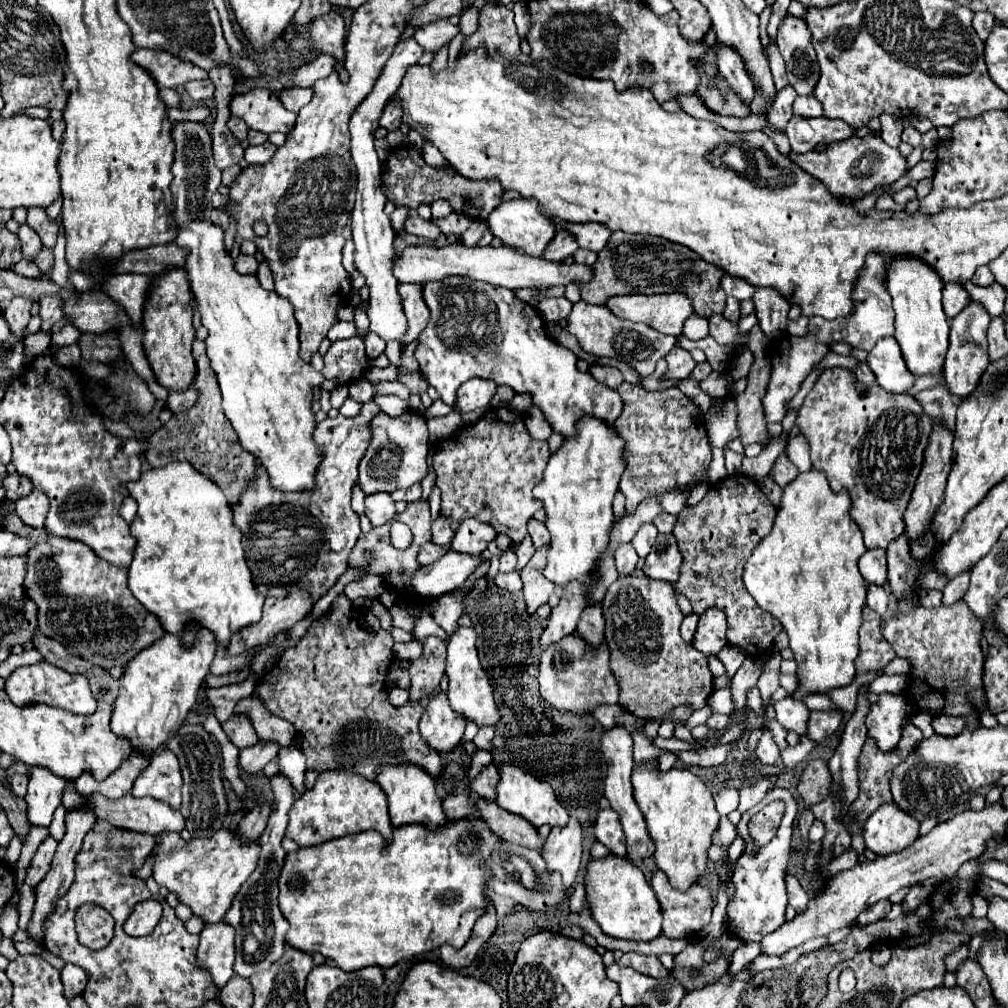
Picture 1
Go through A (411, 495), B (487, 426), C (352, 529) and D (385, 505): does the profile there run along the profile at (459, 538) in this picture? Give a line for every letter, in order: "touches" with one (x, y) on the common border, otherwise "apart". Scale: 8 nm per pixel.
A: apart
B: touches (482, 522)
C: apart
D: apart

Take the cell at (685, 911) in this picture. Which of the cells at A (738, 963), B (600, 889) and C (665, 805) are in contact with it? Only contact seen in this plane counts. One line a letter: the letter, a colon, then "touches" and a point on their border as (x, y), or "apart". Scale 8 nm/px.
A: apart
B: touches (658, 904)
C: touches (672, 885)

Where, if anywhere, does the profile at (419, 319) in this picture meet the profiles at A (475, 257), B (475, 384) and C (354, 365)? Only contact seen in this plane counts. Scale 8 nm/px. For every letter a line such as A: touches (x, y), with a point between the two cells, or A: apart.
A: touches (411, 282)
B: apart
C: apart

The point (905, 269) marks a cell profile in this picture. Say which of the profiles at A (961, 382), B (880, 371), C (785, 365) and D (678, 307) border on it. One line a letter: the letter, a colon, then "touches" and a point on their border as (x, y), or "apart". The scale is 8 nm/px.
A: touches (948, 346)
B: touches (902, 357)
C: touches (892, 301)
D: apart

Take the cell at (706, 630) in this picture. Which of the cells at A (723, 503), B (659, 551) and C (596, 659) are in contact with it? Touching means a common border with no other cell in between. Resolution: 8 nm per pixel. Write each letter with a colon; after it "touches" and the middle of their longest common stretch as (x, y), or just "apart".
A: touches (726, 619)
B: apart
C: apart

